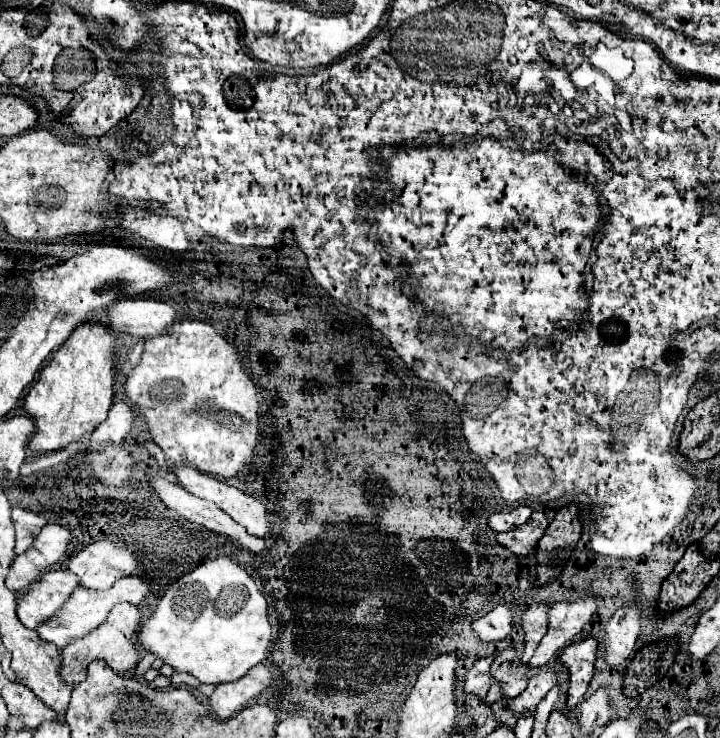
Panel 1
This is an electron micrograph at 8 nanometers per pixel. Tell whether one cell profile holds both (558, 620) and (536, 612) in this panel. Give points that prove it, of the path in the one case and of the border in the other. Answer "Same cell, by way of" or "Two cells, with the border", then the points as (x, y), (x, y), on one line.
Two cells, with the border (527, 664), (547, 633), (550, 606)

